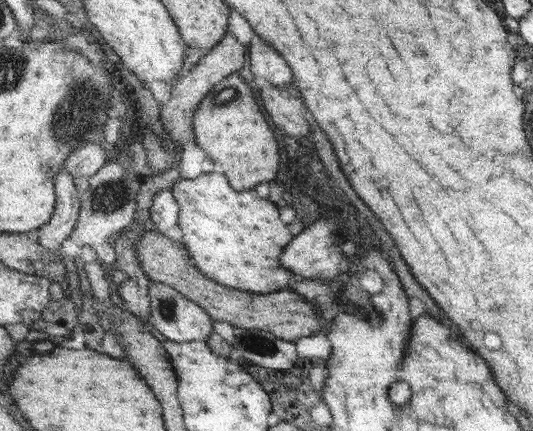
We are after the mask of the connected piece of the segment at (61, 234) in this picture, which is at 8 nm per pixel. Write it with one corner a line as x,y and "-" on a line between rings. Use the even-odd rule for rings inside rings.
65,169
57,175
57,209
53,218
37,230
37,241
42,247
60,255
62,243
74,233
82,209
82,192
74,185
74,177

